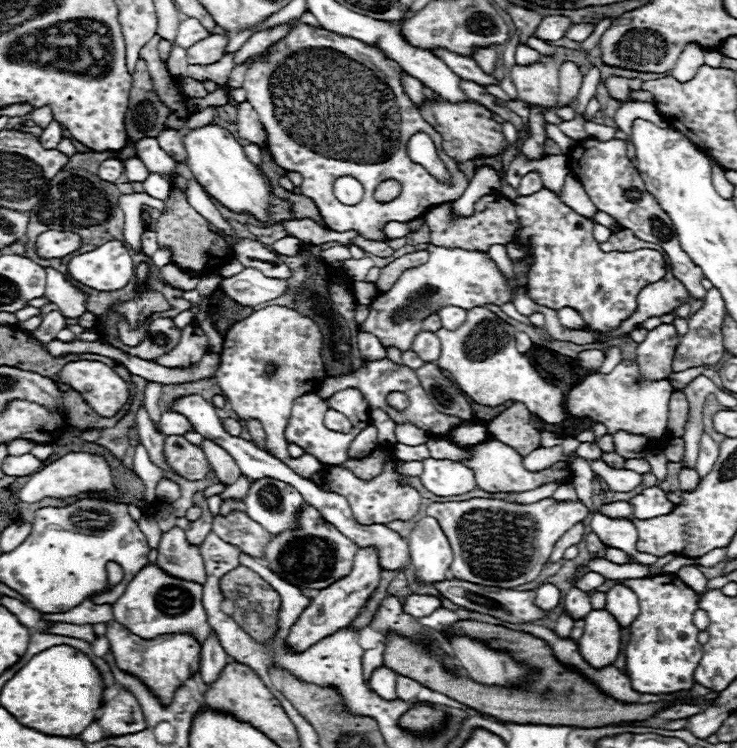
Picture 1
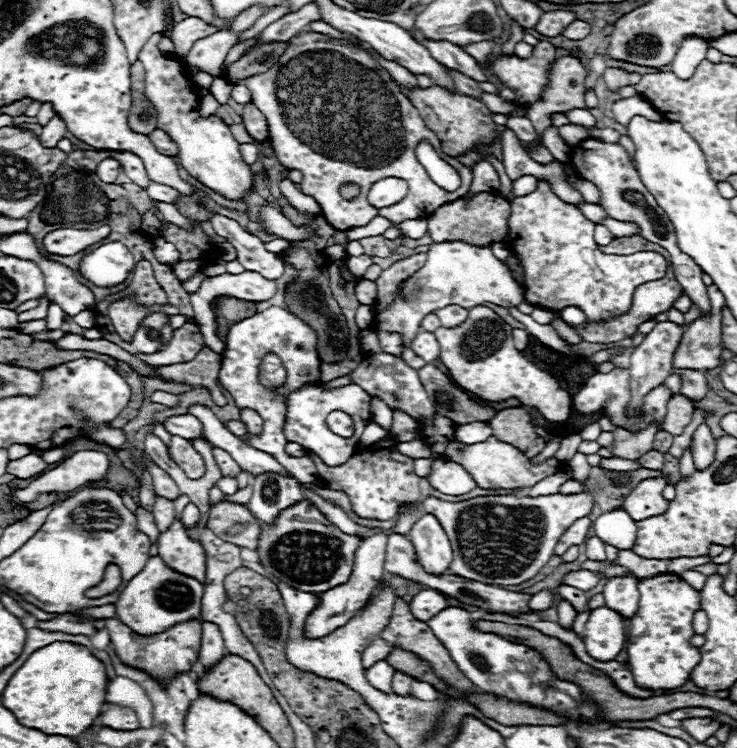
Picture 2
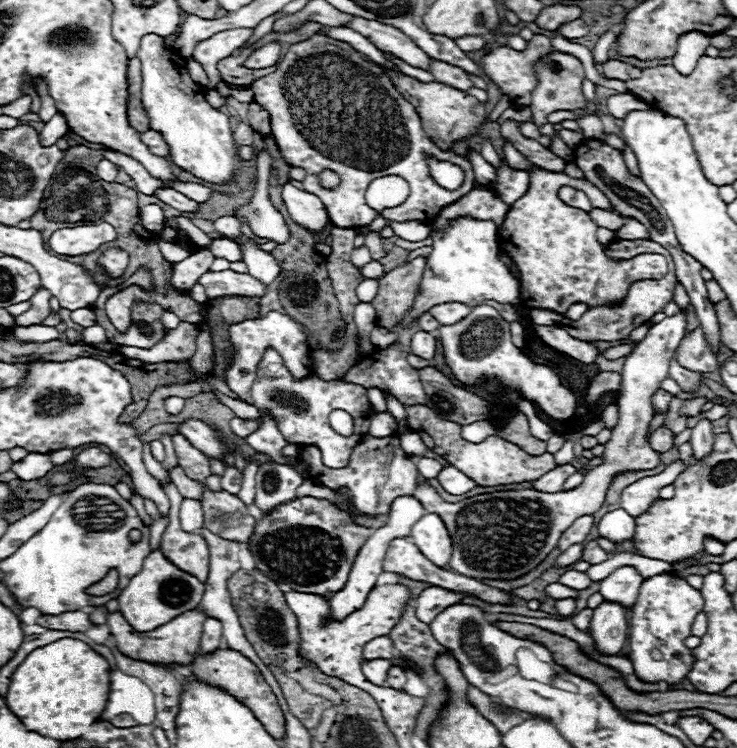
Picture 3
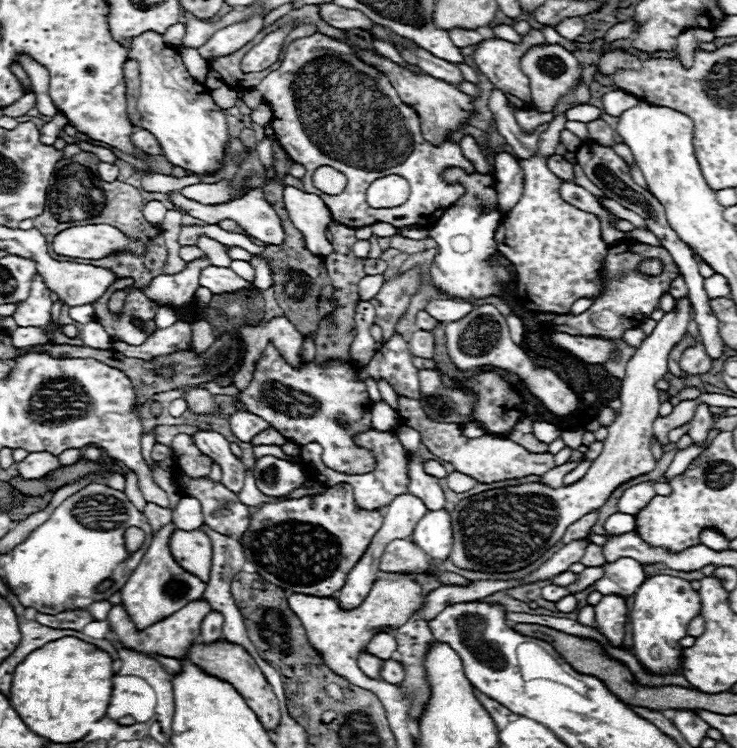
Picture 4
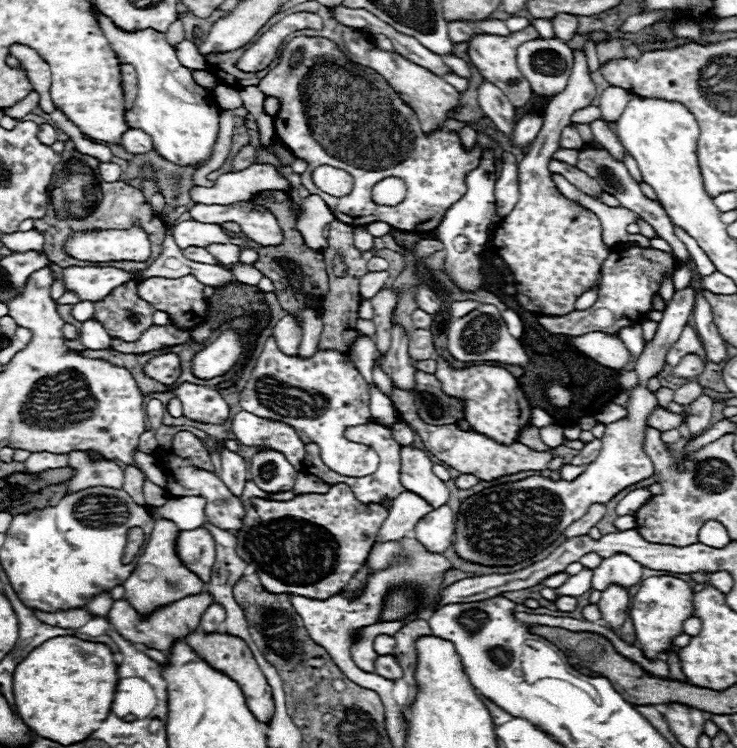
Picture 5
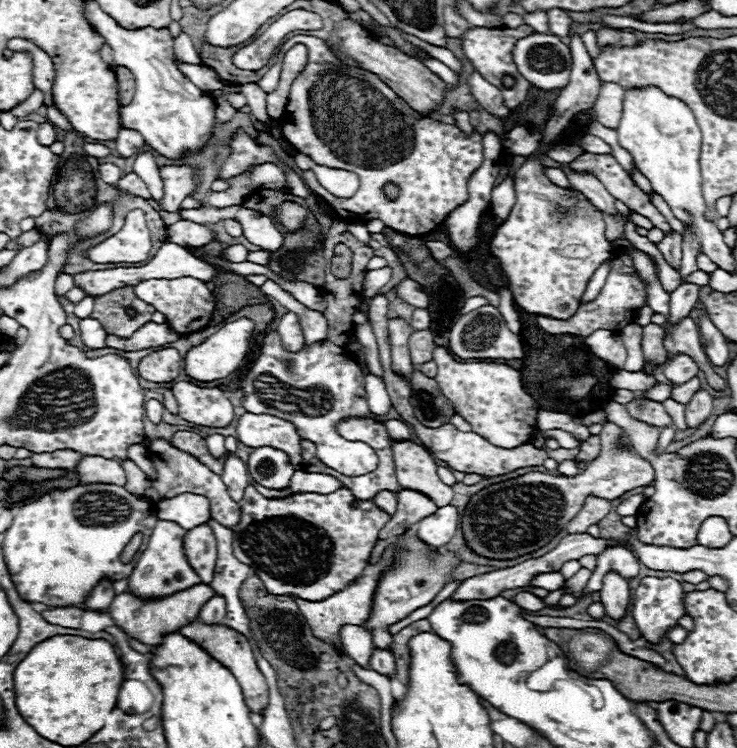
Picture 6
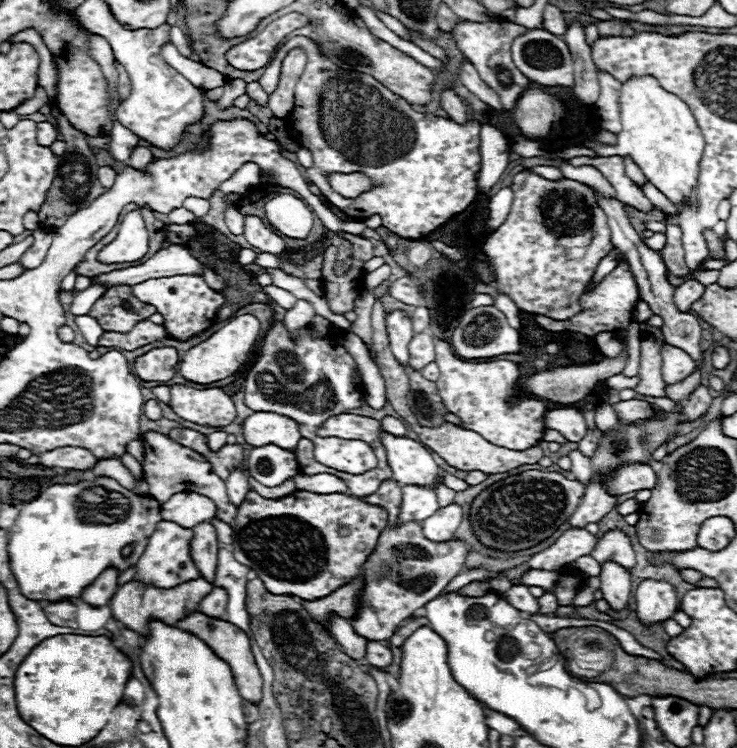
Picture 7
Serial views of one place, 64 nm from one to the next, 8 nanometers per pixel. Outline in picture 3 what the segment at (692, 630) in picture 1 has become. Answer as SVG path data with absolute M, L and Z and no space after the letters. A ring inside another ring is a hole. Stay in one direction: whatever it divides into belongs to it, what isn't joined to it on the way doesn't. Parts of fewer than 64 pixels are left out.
M658 574L642 582L628 628L630 660L634 664L634 674L642 682L678 684L686 678L696 658L692 656L692 650L684 646L684 640L692 636L690 628L694 616L702 610L702 604L704 600L700 590L674 574Z

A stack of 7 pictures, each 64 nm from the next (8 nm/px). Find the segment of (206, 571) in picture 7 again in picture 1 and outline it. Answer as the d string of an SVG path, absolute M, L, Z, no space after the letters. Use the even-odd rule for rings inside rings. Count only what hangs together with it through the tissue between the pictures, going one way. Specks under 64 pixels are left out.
M172 528L162 534L158 544L158 568L168 576L198 582L206 580L204 576L204 560L200 556L198 546L190 546L180 528Z

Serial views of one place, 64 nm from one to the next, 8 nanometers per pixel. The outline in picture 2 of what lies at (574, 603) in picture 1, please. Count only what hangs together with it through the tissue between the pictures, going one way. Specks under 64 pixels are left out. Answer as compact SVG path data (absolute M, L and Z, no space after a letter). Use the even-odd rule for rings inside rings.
M560 586L560 588L556 590L556 594L558 594L558 598L568 600L568 602L572 604L572 608L574 608L578 614L590 610L590 606L588 606L588 598L584 596L584 592L578 590L578 588L574 588L574 586Z

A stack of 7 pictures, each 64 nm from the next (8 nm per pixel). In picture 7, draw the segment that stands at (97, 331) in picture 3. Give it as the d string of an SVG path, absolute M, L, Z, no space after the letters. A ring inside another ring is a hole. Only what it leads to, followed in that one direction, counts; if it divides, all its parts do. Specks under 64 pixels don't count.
M78 316L78 318L76 318L76 324L78 324L84 340L86 340L90 346L98 348L98 346L100 346L98 342L100 342L100 338L102 338L102 334L104 334L102 326L100 326L94 318L90 318L90 316Z

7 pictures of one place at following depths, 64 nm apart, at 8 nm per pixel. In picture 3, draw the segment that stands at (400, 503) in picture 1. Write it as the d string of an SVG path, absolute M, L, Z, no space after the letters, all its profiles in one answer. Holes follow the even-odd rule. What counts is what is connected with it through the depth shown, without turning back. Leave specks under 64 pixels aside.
M364 436L360 444L354 448L354 454L346 468L342 470L330 470L320 460L320 450L316 446L304 446L300 452L300 458L310 464L312 478L328 488L348 488L352 496L352 504L362 514L372 516L386 516L390 512L392 502L398 496L412 496L418 482L416 464L410 456L406 456L400 450L398 436L386 436L386 438L368 438Z

